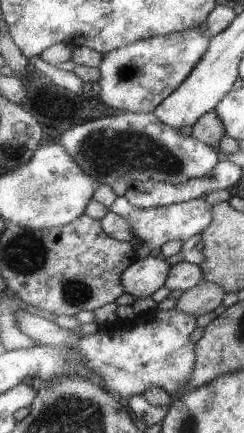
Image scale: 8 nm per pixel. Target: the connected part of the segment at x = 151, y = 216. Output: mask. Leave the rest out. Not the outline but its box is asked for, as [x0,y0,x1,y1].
[109,195,214,251]

